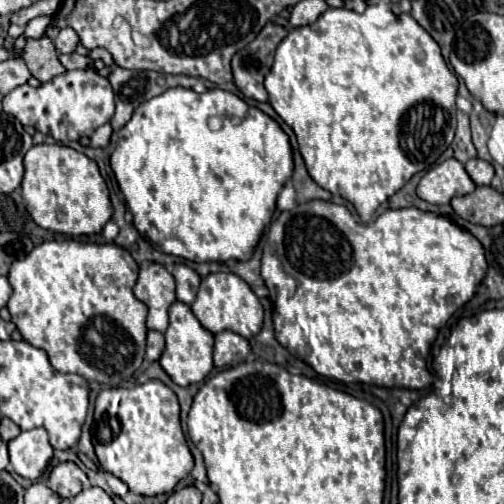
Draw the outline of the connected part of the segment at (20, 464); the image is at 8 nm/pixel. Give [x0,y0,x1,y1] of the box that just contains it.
[8,427,52,481]

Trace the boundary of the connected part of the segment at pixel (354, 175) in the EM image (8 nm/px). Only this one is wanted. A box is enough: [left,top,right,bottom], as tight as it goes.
[264,3,458,223]

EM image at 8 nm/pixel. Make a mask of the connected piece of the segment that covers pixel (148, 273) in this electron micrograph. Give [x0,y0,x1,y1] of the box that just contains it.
[134,263,176,333]

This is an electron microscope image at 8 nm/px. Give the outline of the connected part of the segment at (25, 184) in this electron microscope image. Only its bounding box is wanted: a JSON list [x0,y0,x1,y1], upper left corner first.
[22,145,112,235]

